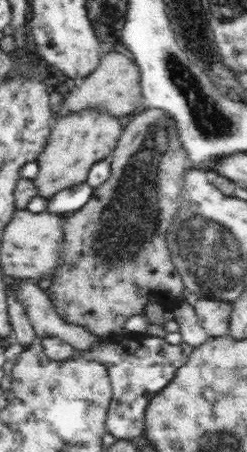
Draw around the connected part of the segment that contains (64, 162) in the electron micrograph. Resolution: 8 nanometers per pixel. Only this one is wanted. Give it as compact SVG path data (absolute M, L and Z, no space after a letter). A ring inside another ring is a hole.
M81 110L75 113L64 113L53 122L49 141L37 157L37 176L34 185L38 195L51 199L58 191L65 191L86 181L89 170L107 158L111 158L114 148L121 137L124 124L121 118L105 110Z

